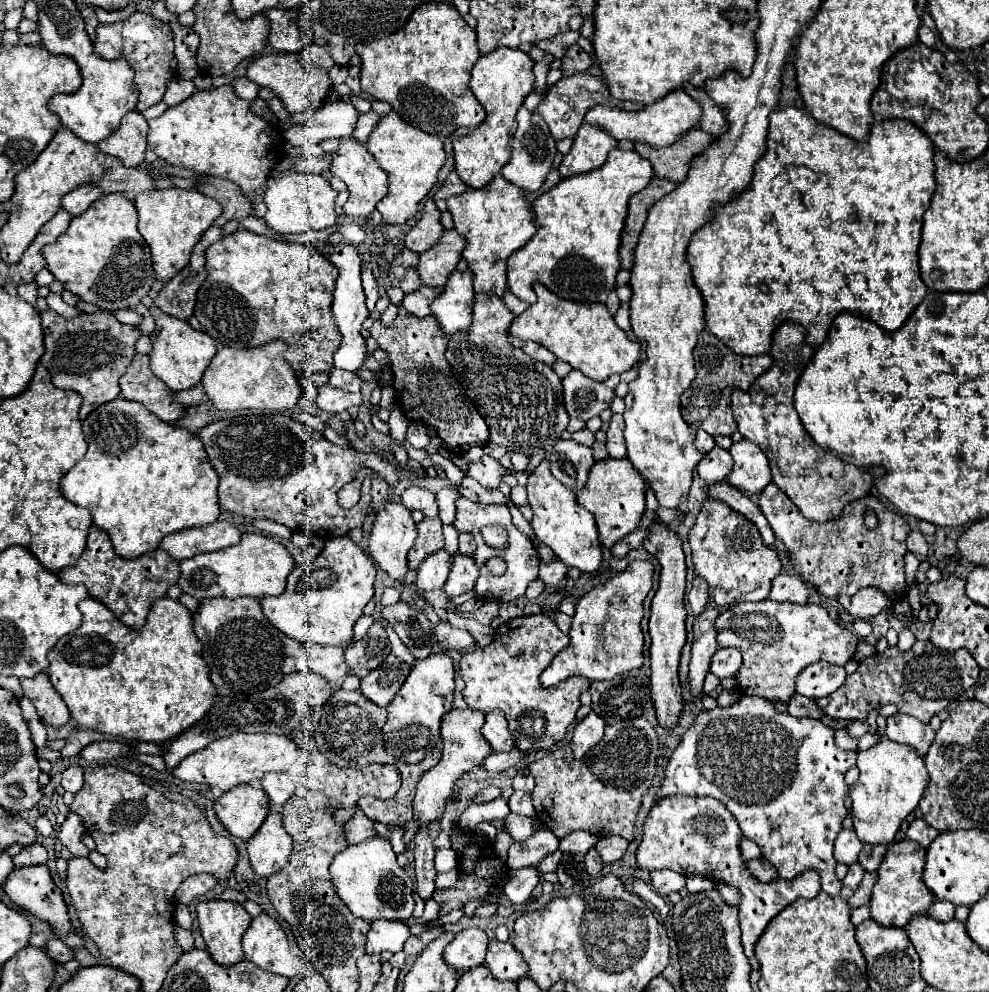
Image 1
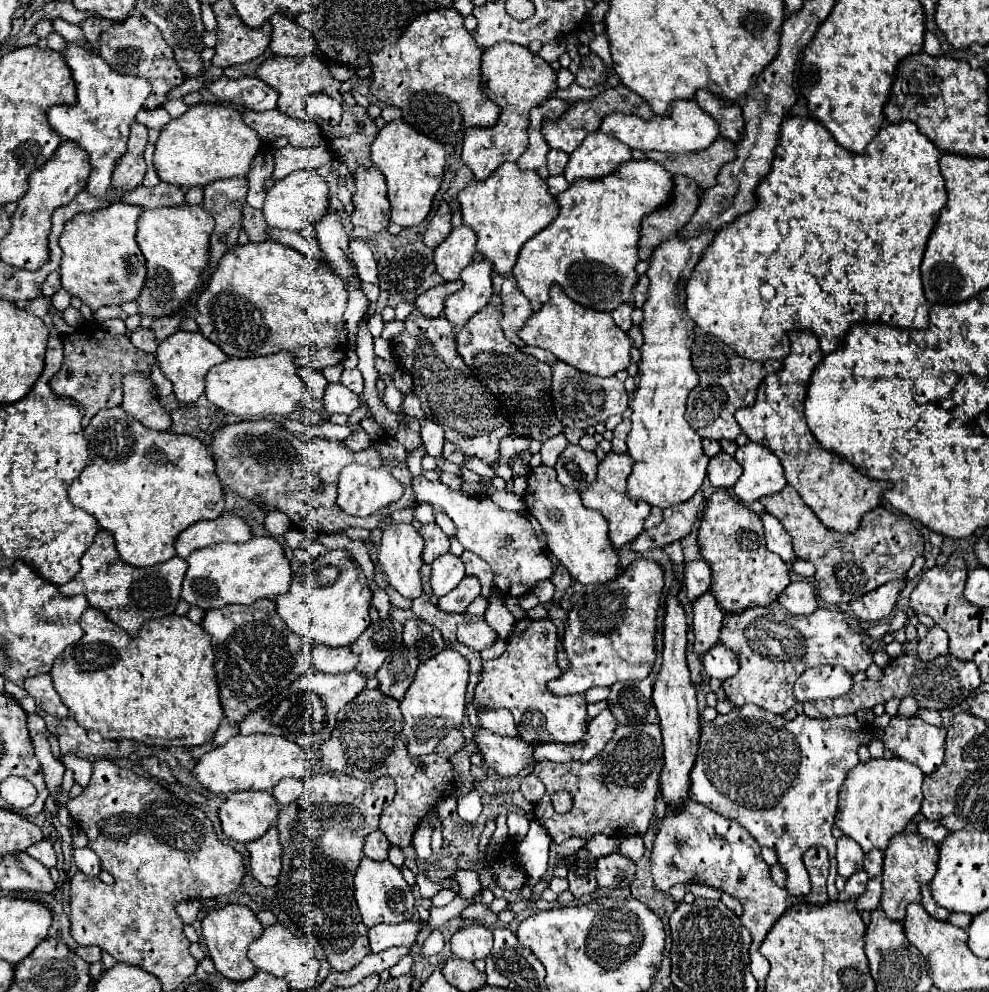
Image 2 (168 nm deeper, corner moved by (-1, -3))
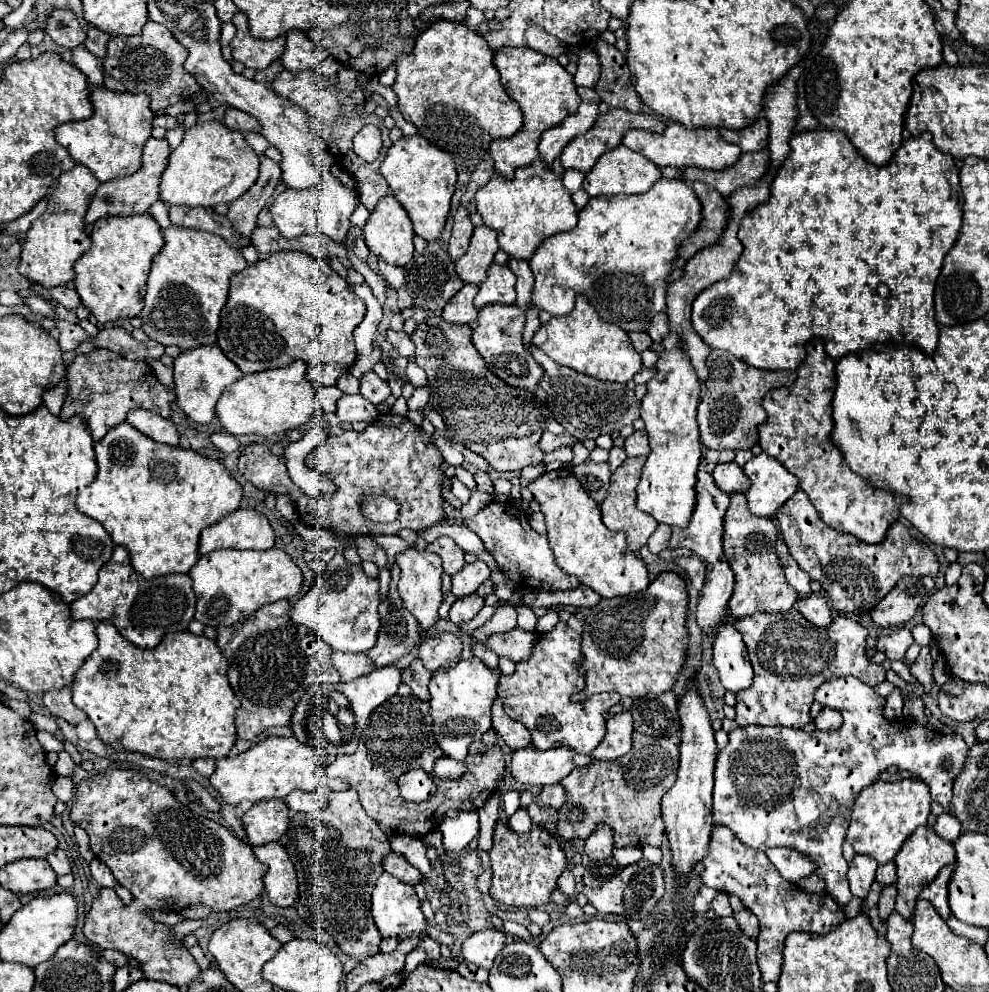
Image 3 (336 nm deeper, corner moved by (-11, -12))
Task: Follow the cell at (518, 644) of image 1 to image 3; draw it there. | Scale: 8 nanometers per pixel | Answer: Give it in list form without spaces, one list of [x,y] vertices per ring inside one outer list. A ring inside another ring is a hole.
[[[560,621],[550,633],[542,633],[534,653],[528,661],[518,663],[516,671],[512,675],[502,675],[500,677],[500,691],[498,697],[502,697],[504,703],[504,711],[508,713],[508,717],[520,721],[532,735],[532,745],[540,751],[544,749],[552,749],[552,747],[570,747],[576,753],[584,753],[590,755],[602,741],[604,737],[604,721],[606,721],[606,713],[608,709],[620,701],[620,695],[602,695],[600,699],[588,699],[588,701],[578,701],[574,703],[570,697],[576,695],[578,691],[584,689],[584,669],[582,661],[582,635],[576,633],[574,629],[570,629],[564,621]]]

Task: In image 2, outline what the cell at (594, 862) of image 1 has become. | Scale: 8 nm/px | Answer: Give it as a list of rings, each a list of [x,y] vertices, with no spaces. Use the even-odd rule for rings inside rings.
[[[610,854],[598,858],[596,862],[596,882],[600,888],[616,888],[620,884],[628,886],[634,878],[634,862],[620,854]]]

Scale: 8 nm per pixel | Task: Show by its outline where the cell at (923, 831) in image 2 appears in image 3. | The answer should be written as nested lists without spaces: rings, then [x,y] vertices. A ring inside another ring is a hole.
[[[942,813],[934,825],[938,835],[942,835],[946,841],[956,841],[960,835],[960,821],[952,813]]]

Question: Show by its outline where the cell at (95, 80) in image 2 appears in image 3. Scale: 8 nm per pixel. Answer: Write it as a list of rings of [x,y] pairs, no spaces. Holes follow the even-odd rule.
[[[92,89],[94,115],[86,121],[70,121],[56,127],[56,141],[68,149],[74,163],[88,167],[98,181],[110,181],[114,177],[132,175],[140,169],[142,149],[152,135],[150,101],[144,93],[114,93],[110,89]]]

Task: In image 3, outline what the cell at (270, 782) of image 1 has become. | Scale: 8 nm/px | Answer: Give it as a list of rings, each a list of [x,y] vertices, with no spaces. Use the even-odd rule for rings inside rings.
[[[292,791],[284,799],[284,803],[288,805],[288,809],[292,813],[298,813],[298,811],[304,811],[304,813],[306,811],[318,811],[318,809],[326,807],[326,799],[318,791],[314,791],[314,793],[310,793],[310,791]]]

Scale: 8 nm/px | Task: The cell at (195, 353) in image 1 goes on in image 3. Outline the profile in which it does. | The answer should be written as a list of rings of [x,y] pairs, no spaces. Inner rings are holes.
[[[204,345],[200,349],[190,349],[174,359],[174,383],[176,383],[176,405],[192,421],[206,425],[214,417],[216,401],[220,399],[226,385],[242,377],[240,369],[222,353],[218,345]]]

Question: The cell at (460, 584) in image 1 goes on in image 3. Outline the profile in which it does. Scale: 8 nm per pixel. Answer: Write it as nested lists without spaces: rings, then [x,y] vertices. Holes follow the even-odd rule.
[[[472,593],[472,597],[460,597],[460,599],[456,599],[456,603],[450,609],[450,621],[454,625],[468,623],[470,619],[474,619],[478,615],[478,611],[482,607],[484,607],[484,599],[476,593]]]

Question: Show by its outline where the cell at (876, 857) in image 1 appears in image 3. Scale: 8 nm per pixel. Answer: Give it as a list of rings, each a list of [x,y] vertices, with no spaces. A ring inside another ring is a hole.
[[[886,863],[882,867],[878,867],[876,871],[876,881],[882,885],[892,885],[896,883],[896,865],[894,863]]]

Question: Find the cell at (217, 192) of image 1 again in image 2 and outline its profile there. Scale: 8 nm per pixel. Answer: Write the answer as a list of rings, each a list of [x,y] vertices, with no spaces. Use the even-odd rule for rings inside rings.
[[[246,204],[240,222],[242,222],[242,226],[244,226],[244,230],[248,232],[248,238],[250,238],[252,242],[262,242],[262,240],[266,240],[266,234],[264,234],[266,222],[264,222],[264,216],[262,216],[260,210],[250,208],[250,206]]]

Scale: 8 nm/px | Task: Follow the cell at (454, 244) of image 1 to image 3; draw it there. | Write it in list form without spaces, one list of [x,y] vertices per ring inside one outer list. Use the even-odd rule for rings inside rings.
[[[476,227],[468,251],[456,261],[456,273],[464,283],[480,285],[486,275],[488,267],[494,261],[498,251],[498,233],[490,227]]]

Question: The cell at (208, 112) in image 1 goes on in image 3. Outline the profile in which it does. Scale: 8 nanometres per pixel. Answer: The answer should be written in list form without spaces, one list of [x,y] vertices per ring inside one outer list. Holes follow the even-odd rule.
[[[200,121],[184,133],[182,143],[170,153],[170,163],[162,173],[160,181],[160,199],[166,205],[216,207],[218,203],[232,203],[238,197],[242,197],[256,183],[256,179],[258,179],[258,155],[244,141],[244,137],[218,121]]]

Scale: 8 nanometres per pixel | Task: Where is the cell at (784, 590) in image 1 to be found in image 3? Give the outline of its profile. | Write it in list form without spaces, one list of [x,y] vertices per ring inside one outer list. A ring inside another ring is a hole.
[[[812,593],[810,597],[798,601],[798,607],[800,607],[800,613],[804,613],[804,617],[818,627],[826,627],[832,623],[832,611],[830,611],[826,599],[820,595]]]

